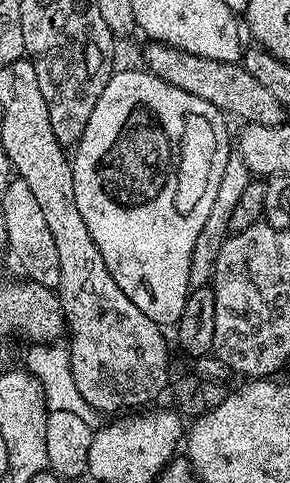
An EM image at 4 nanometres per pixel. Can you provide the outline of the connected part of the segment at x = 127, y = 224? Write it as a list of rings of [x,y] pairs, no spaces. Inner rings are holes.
[[[116,70],[106,82],[106,90],[102,90],[102,98],[98,98],[90,114],[90,122],[86,122],[86,130],[82,134],[80,143],[75,145],[76,156],[71,157],[74,198],[78,202],[78,213],[86,224],[86,230],[91,238],[94,238],[94,245],[98,246],[102,261],[106,262],[106,270],[110,270],[119,289],[156,324],[172,326],[182,314],[183,307],[186,306],[190,291],[190,258],[194,250],[194,242],[198,242],[198,234],[202,231],[202,226],[206,223],[206,218],[214,206],[214,197],[218,194],[218,182],[222,179],[222,170],[230,155],[228,124],[224,121],[227,120],[225,113],[220,112],[218,106],[210,106],[206,98],[194,98],[194,94],[186,94],[186,90],[178,90],[178,86],[170,86],[170,82],[162,82],[162,78],[158,78],[152,72],[139,71]]]

